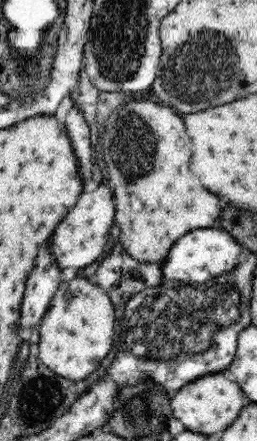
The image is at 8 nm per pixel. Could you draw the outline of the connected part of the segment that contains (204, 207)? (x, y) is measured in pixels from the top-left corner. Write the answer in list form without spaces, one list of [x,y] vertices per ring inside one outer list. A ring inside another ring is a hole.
[[[130,101],[114,109],[101,129],[103,157],[110,173],[110,189],[116,197],[115,222],[120,227],[119,243],[127,253],[140,262],[149,261],[162,266],[174,243],[192,229],[212,227],[220,215],[220,199],[200,185],[188,169],[192,143],[182,119],[158,101]]]

